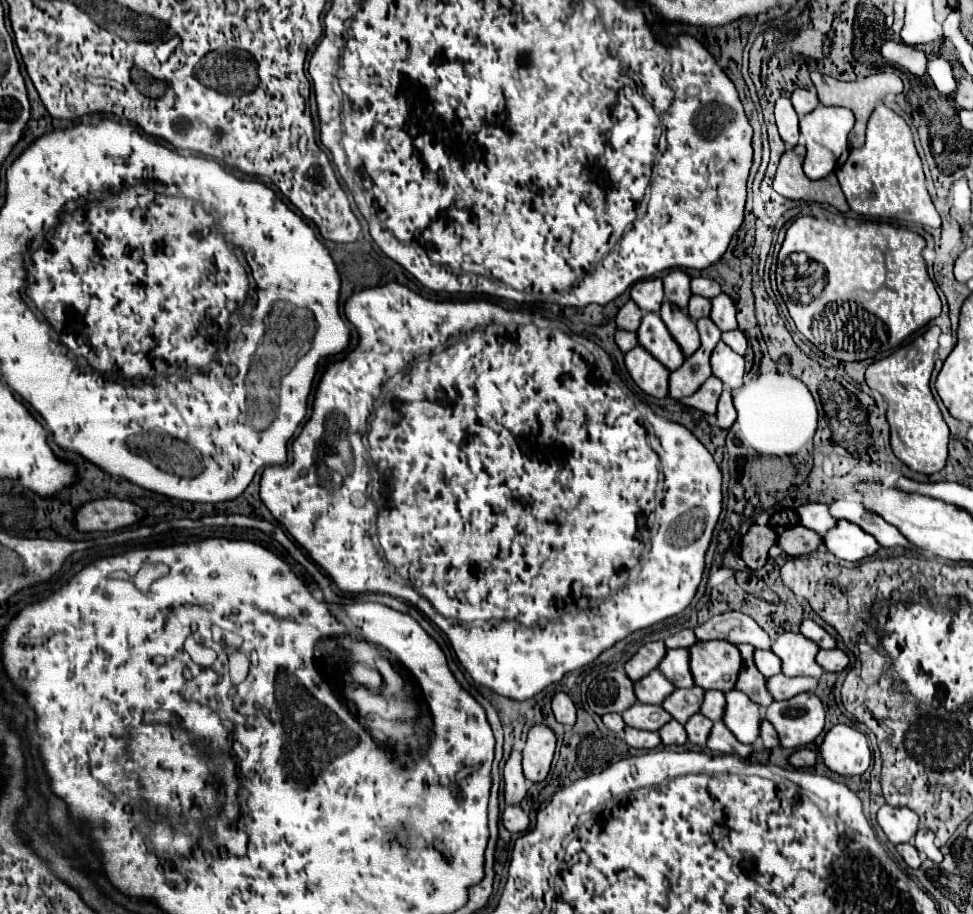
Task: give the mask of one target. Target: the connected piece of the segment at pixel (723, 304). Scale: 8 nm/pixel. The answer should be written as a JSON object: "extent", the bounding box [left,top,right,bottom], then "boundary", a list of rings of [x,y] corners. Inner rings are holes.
{"extent":[711,293,737,331],"boundary":[[[721,293],[711,299],[713,309],[711,309],[711,319],[721,331],[731,331],[737,329],[737,319],[735,319],[735,303],[729,295]]]}

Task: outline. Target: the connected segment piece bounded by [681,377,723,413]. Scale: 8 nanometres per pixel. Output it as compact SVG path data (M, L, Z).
M709 377L693 395L683 397L681 403L695 407L703 413L715 413L717 411L717 399L719 399L721 391L723 391L721 381L717 381L717 377Z

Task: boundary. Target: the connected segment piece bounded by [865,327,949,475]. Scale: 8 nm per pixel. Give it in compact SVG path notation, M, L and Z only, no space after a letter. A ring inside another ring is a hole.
M929 327L923 335L911 343L899 347L889 357L873 363L865 371L865 381L873 391L879 391L887 403L887 421L891 425L891 447L897 459L917 473L937 473L945 467L949 427L941 417L941 411L931 395L929 379L935 365L939 327Z

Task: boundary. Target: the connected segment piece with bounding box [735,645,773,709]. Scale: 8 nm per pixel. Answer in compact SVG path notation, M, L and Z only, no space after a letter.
M741 645L741 659L743 659L743 667L739 671L739 681L737 681L737 689L743 693L749 693L749 697L761 705L763 709L769 707L773 703L773 697L769 697L769 689L765 689L765 677L761 675L761 671L757 669L757 665L753 665L753 651L755 647L751 645Z

